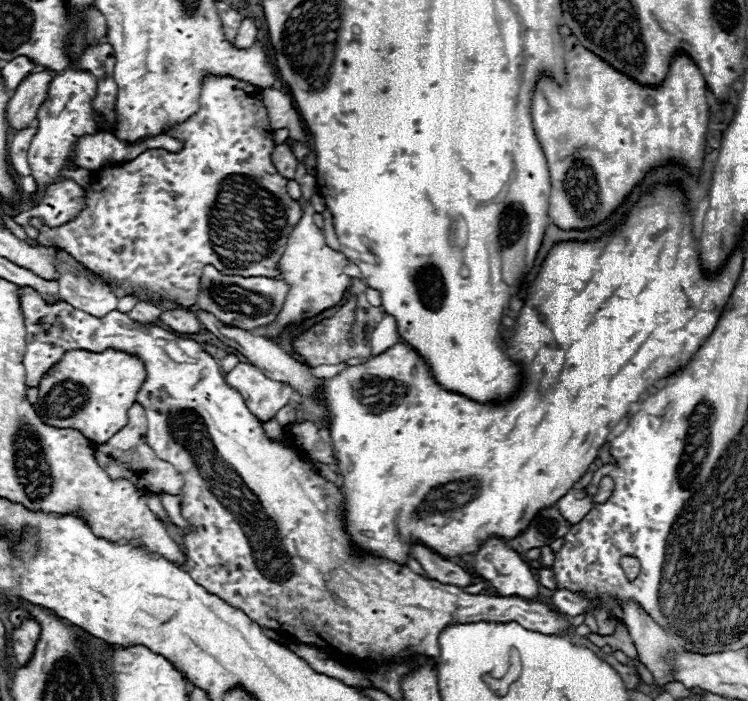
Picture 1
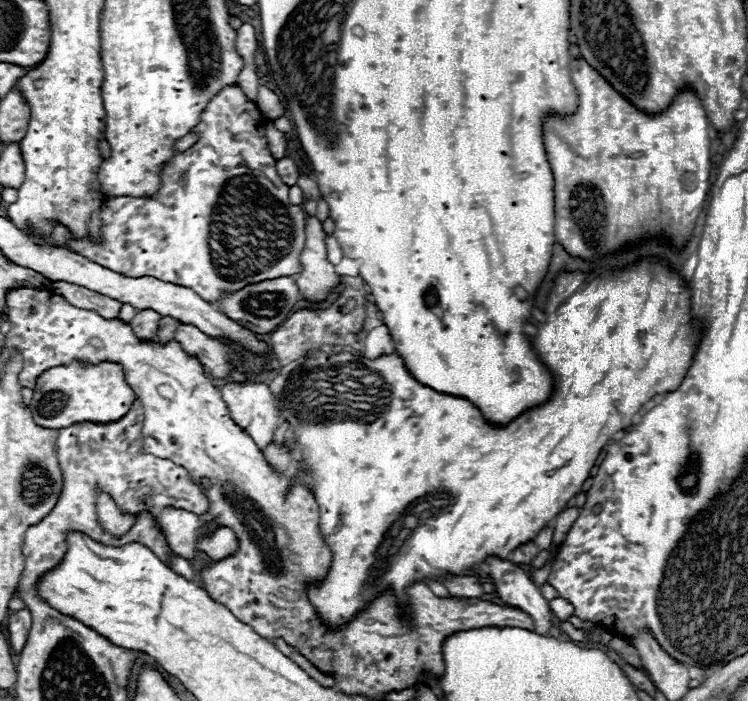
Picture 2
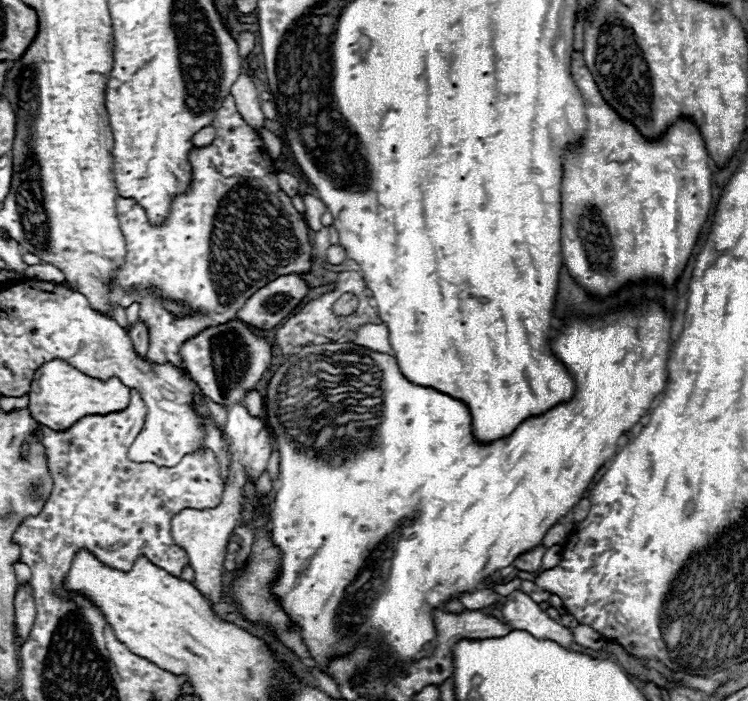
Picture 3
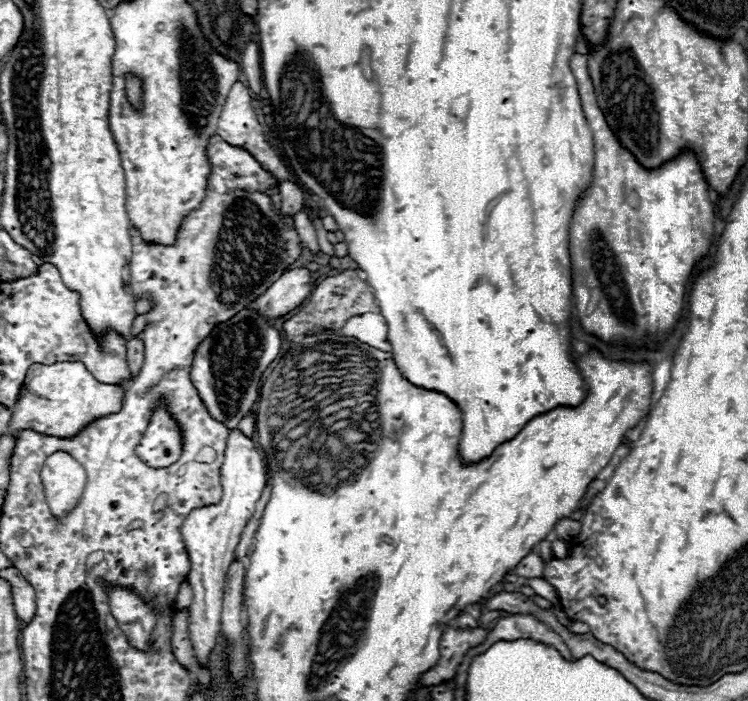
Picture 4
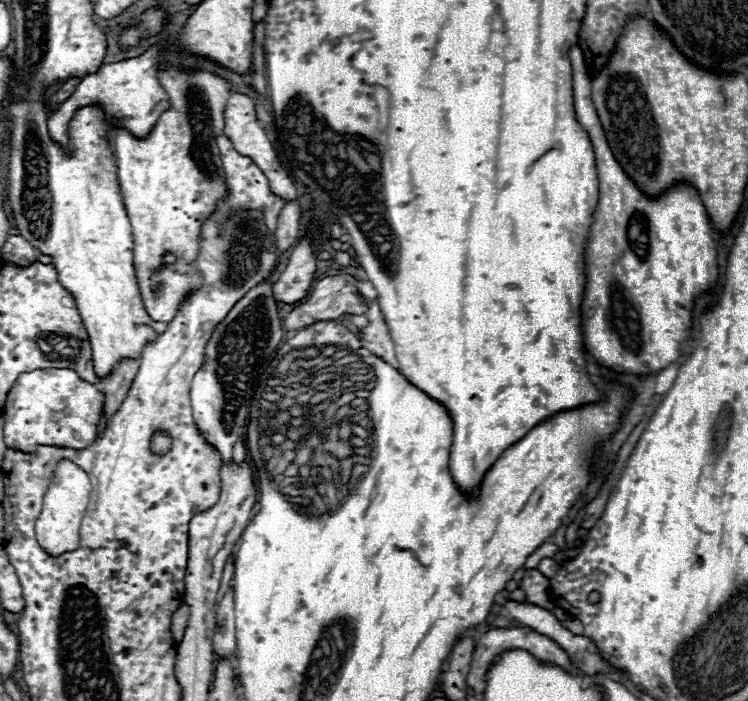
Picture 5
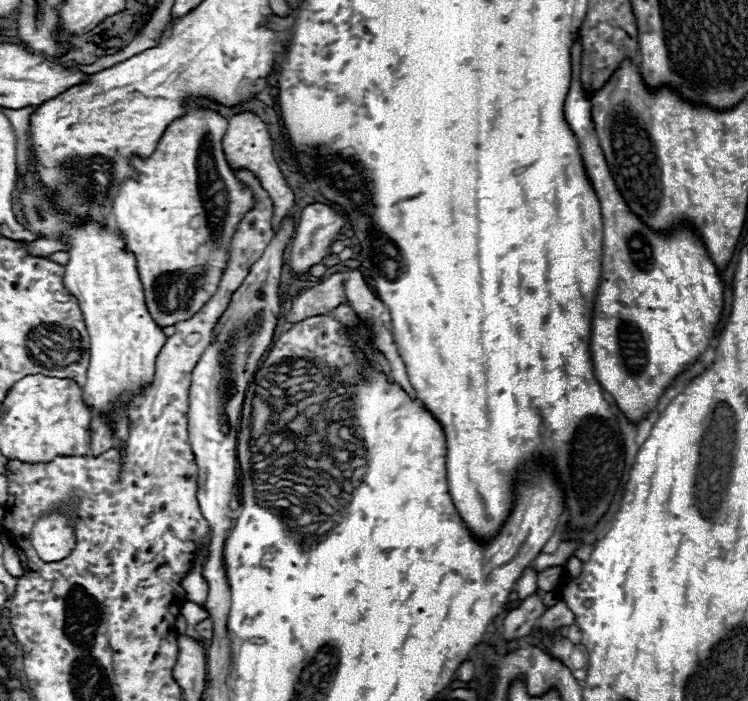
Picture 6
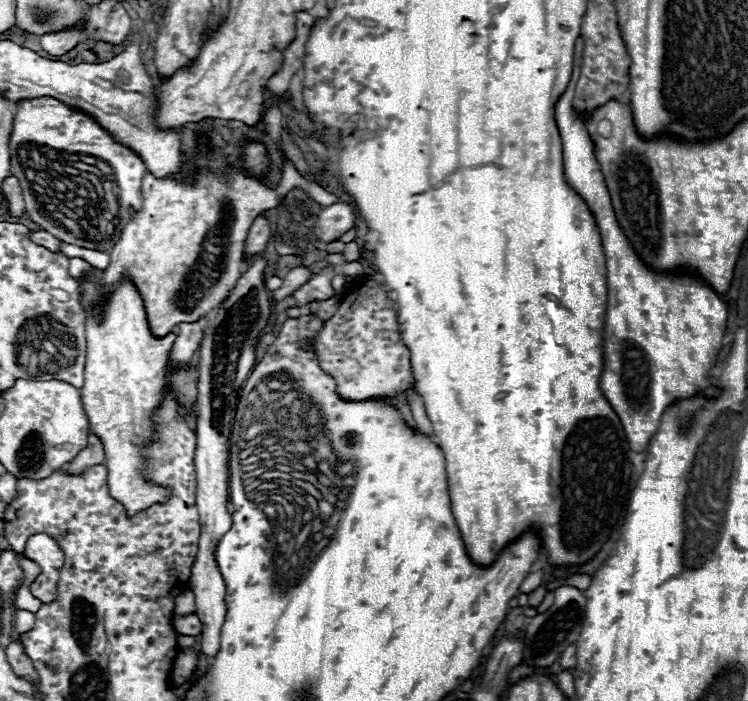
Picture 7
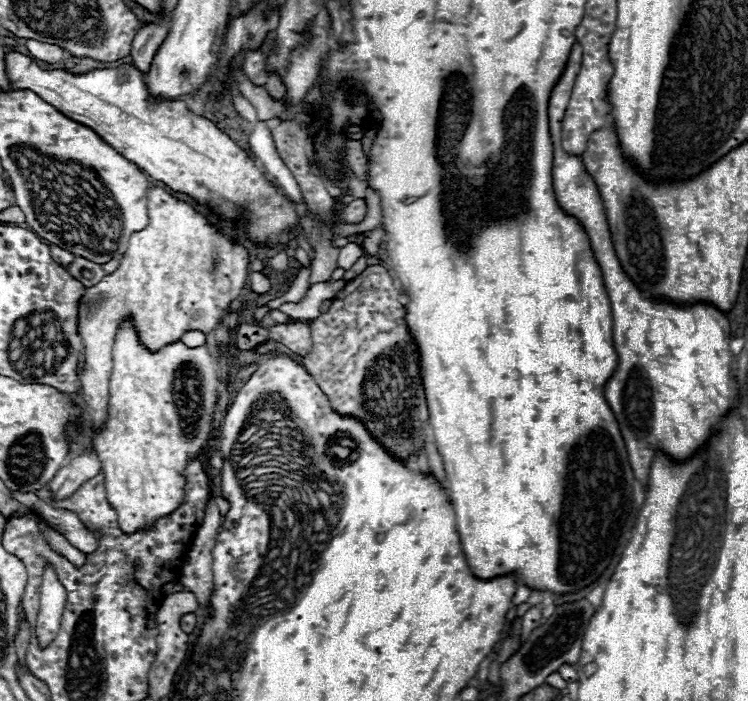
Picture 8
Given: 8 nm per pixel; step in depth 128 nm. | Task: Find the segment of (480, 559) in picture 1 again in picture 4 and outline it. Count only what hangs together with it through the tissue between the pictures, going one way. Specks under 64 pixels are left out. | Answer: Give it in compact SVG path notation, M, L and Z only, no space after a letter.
M510 614L510 616L502 618L502 620L498 620L498 624L494 626L494 630L490 630L490 634L488 634L488 638L486 638L484 644L472 648L472 650L466 654L466 658L464 658L462 666L460 666L460 672L466 672L472 656L488 650L494 642L498 642L498 640L518 640L518 638L532 638L532 640L536 640L536 642L550 644L550 646L554 646L566 660L572 660L572 652L568 650L566 642L564 642L550 626L546 626L544 622L540 622L540 620L538 620L536 616L532 616L532 614Z

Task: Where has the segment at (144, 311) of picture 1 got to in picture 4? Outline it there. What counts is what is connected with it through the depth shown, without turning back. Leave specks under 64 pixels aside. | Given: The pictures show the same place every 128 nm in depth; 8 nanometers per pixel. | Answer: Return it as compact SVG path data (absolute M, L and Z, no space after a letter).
M130 338L126 344L126 358L128 358L128 368L132 376L136 376L142 368L144 362L144 342L140 338Z

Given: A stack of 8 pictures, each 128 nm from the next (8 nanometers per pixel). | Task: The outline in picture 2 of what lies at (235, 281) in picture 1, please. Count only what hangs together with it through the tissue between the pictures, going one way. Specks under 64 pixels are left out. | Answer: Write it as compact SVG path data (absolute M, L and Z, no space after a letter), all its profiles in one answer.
M280 276L274 280L264 280L264 282L258 282L252 286L244 286L242 290L238 290L234 294L224 294L216 302L216 306L222 314L228 314L228 318L240 322L244 328L248 328L256 334L266 334L266 332L272 332L276 326L280 326L288 318L292 306L298 300L300 300L300 292L298 292L294 278Z

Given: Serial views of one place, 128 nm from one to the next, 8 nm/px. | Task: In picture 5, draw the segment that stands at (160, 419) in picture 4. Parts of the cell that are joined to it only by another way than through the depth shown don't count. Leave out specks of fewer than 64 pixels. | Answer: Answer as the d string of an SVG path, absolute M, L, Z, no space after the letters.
M156 432L156 434L152 436L150 450L152 450L154 454L166 454L170 448L172 448L172 440L170 440L166 434L162 434L162 432Z

